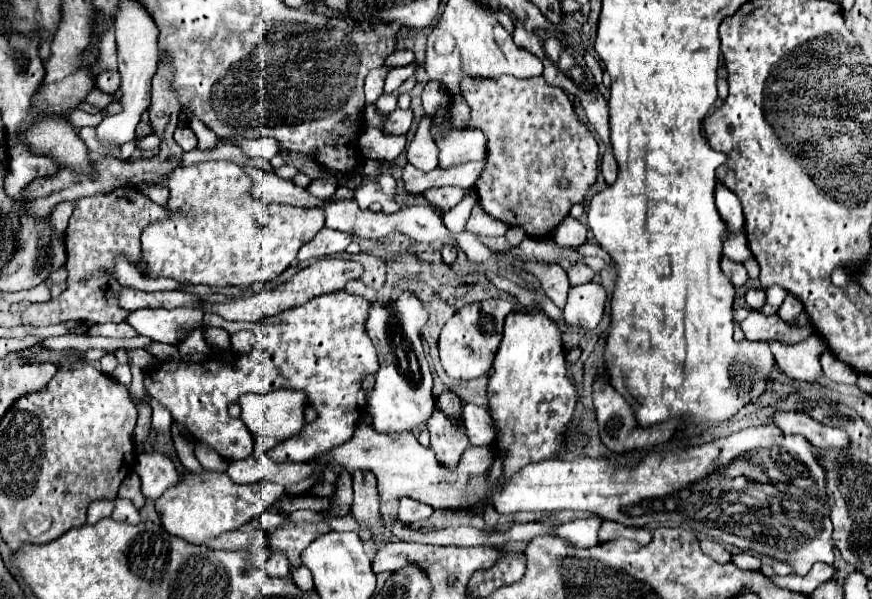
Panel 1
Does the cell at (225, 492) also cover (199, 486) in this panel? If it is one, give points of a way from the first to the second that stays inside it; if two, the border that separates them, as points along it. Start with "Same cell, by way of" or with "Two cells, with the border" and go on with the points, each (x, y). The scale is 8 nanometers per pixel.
Same cell, by way of (213, 485)

